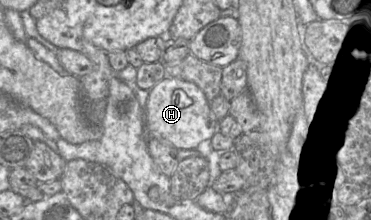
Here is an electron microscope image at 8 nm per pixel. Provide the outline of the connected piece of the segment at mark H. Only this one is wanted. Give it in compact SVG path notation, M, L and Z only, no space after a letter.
M165 77L149 90L147 100L148 133L165 144L171 144L177 149L196 149L202 141L209 141L219 131L219 120L210 108L210 101L205 93L193 82L175 77Z

